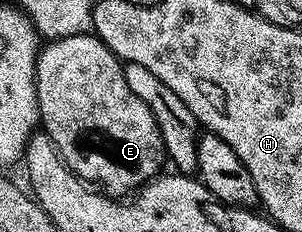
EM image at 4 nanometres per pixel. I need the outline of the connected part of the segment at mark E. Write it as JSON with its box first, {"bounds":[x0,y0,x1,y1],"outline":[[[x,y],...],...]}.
{"bounds":[35,33,167,199],"outline":[[[80,33],[74,37],[58,37],[46,45],[49,46],[40,50],[35,63],[40,128],[57,148],[68,169],[82,182],[93,187],[100,186],[106,197],[114,199],[124,198],[124,193],[136,194],[167,165],[163,135],[151,107],[127,85],[125,65],[101,42],[100,37]]]}

